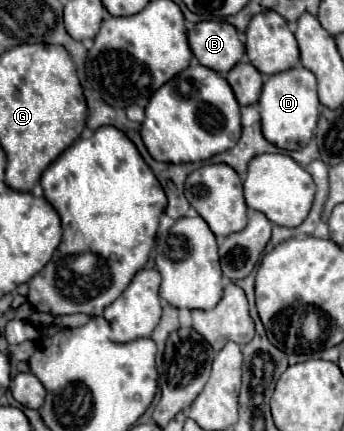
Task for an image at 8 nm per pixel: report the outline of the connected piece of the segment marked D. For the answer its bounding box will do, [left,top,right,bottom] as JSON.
[259,65,319,151]

